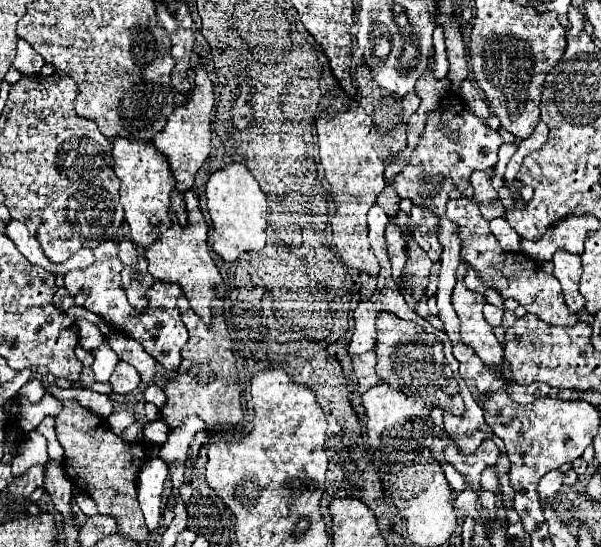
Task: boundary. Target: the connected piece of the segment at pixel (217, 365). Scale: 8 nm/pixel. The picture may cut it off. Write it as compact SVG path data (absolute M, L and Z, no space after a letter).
M185 296L179 298L181 318L189 330L189 340L183 348L183 362L179 370L167 380L165 396L167 402L161 408L161 420L169 428L179 428L187 416L199 416L209 426L239 426L243 424L241 408L241 386L237 376L237 366L233 353L231 338L227 328L213 324L207 326L189 306Z

